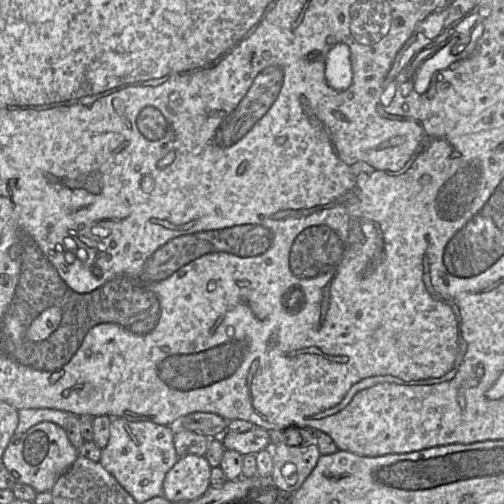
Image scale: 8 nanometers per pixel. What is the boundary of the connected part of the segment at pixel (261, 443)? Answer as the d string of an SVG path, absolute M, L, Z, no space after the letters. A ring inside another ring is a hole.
M254 427L246 432L226 430L220 437L226 450L235 450L242 455L257 454L270 448L269 432L261 427Z

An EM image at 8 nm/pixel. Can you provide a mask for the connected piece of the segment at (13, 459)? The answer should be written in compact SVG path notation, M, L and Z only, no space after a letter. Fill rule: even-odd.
M43 421L21 435L14 435L6 447L1 461L16 482L30 485L37 493L51 491L56 481L76 461L78 450L65 430L54 422Z

